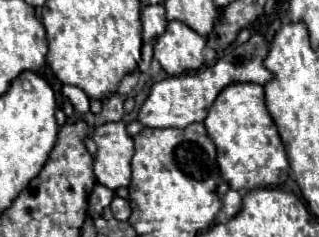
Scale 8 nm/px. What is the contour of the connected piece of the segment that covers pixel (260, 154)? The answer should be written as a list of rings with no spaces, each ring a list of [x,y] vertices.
[[[234,83],[228,85],[214,101],[204,121],[210,139],[218,149],[218,165],[224,181],[240,189],[258,189],[258,187],[276,187],[288,179],[288,159],[284,143],[278,135],[276,123],[272,121],[266,101],[264,87],[256,83]]]

